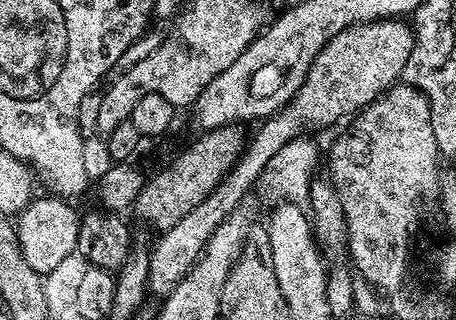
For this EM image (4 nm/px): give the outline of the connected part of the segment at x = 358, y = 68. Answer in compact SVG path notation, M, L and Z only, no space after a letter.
M392 17L390 19L378 19L373 22L367 22L367 23L358 23L355 26L350 26L347 30L342 30L341 33L337 33L337 36L331 38L326 45L324 45L321 49L321 53L317 55L317 57L314 58L313 65L310 66L309 73L306 74L305 81L302 82L301 89L298 90L298 93L294 96L293 99L290 100L282 108L282 110L278 111L278 118L274 119L272 115L268 116L266 119L262 120L260 122L260 127L255 135L253 134L250 136L250 139L248 140L248 143L243 148L243 152L241 152L241 156L238 158L237 163L234 164L234 166L228 171L225 178L223 178L222 182L216 188L214 191L212 191L211 194L207 195L197 207L193 207L189 213L185 214L183 218L176 221L174 225L172 225L170 228L168 228L161 236L163 236L157 243L157 245L154 247L153 251L150 250L149 253L149 269L148 269L148 279L147 279L147 287L148 290L151 292L151 290L159 295L158 297L165 297L169 292L172 291L173 287L176 286L177 283L180 282L184 278L184 276L187 275L187 272L191 270L191 268L194 266L196 260L199 258L199 256L202 254L204 248L207 246L208 240L211 239L213 232L218 229L221 224L236 210L236 208L242 206L242 203L245 201L243 200L247 193L252 189L253 184L255 184L258 179L260 182L260 179L266 174L266 167L269 163L269 161L272 160L273 157L277 155L281 151L281 149L284 147L285 144L287 144L288 139L294 139L296 136L300 134L299 127L327 127L330 125L330 123L335 123L339 119L343 118L345 115L346 117L358 114L360 111L362 111L365 107L368 106L372 102L372 100L379 98L383 92L387 90L390 86L392 86L403 74L405 65L411 60L412 55L412 49L413 45L415 44L415 34L414 34L414 28L404 20L401 20L397 17Z

